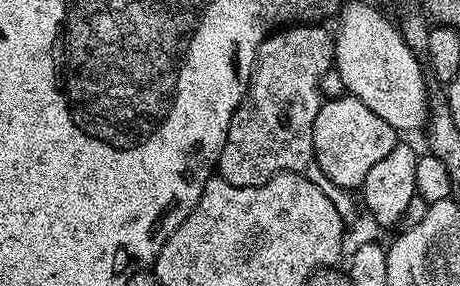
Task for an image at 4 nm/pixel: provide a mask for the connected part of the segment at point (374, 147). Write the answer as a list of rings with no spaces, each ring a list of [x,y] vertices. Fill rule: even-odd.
[[[343,94],[327,99],[316,114],[316,122],[312,126],[312,142],[314,143],[313,163],[336,186],[347,190],[361,189],[364,178],[368,178],[368,170],[390,154],[400,142],[399,133],[394,131],[380,114],[372,114],[364,102],[355,96]]]

